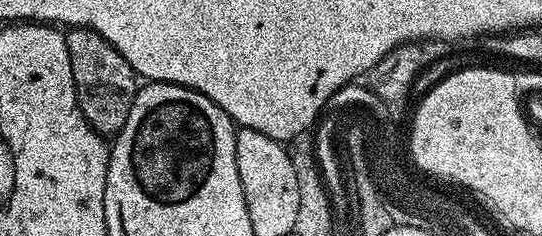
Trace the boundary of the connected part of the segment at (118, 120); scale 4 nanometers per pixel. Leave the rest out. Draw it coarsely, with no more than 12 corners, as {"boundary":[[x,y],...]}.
{"boundary":[[89,27],[65,33],[75,103],[104,137],[135,99],[125,57]]}

